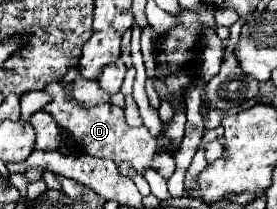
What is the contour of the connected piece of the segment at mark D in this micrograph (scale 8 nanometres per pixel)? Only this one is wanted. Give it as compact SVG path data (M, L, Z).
M56 81L52 85L46 85L44 89L46 93L50 93L54 97L52 103L48 103L44 109L56 119L56 123L70 131L70 135L74 137L76 145L88 153L88 155L94 155L94 157L106 157L106 159L112 159L114 163L120 163L120 161L128 161L138 173L144 173L146 167L150 167L150 161L156 153L156 147L158 145L164 145L168 147L170 145L170 139L164 137L164 133L156 139L148 133L146 127L128 127L126 119L124 119L124 111L110 105L110 103L104 103L100 107L80 107L74 99L72 101L66 101L66 93L64 93L64 83L62 81Z

